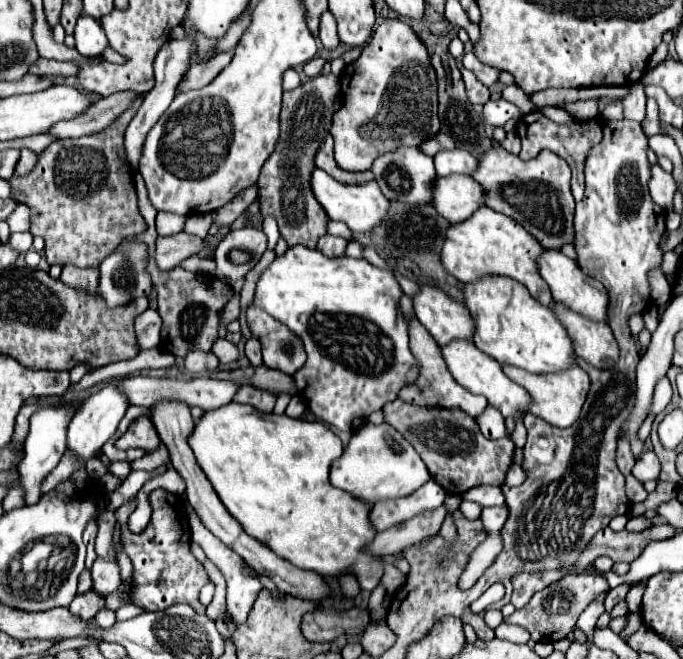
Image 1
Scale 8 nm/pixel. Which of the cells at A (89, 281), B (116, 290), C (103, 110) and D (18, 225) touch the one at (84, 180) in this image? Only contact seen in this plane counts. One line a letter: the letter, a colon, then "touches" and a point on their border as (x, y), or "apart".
A: touches (77, 265)
B: touches (106, 256)
C: touches (101, 129)
D: touches (29, 213)

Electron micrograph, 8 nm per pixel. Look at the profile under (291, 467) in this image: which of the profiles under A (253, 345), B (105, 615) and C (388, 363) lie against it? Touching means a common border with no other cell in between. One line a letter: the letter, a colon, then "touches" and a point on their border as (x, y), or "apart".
A: apart
B: apart
C: touches (328, 425)

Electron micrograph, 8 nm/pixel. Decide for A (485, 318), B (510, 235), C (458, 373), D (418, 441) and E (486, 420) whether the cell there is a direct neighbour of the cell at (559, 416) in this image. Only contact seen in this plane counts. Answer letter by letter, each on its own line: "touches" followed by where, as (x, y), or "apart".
A: touches (536, 372)
B: apart
C: touches (518, 385)
D: apart
E: apart

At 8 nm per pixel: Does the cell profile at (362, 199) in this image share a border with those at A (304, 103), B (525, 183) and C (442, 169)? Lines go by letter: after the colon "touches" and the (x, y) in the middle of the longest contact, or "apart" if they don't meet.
A: touches (314, 195)
B: apart
C: apart

